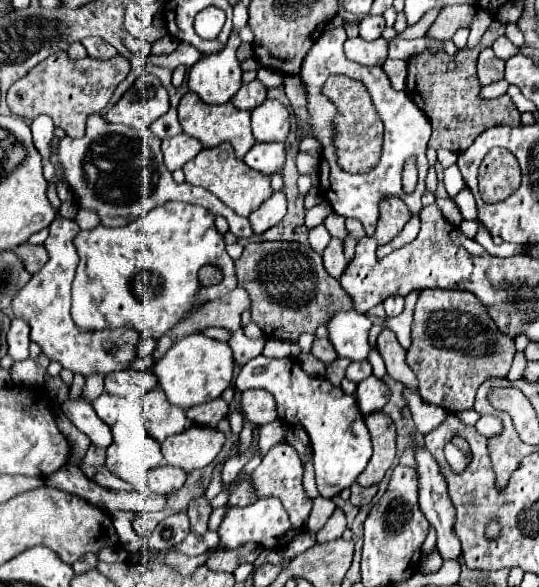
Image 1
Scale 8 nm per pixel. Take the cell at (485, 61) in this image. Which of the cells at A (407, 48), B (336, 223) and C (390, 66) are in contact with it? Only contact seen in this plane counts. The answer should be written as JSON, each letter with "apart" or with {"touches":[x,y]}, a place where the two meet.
{"A":"apart","B":"apart","C":"apart"}

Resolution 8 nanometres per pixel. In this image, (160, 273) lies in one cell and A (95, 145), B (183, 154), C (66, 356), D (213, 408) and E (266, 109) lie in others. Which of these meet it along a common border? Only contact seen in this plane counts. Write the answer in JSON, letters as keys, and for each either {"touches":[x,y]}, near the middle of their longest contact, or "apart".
{"A":{"touches":[161,205]},"B":"apart","C":{"touches":[95,329]},"D":"apart","E":"apart"}

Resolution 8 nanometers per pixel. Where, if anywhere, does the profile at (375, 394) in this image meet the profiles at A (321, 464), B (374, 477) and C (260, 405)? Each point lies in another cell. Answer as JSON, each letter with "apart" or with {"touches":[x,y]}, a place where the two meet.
{"A":{"touches":[358,405]},"B":{"touches":[373,411]},"C":"apart"}

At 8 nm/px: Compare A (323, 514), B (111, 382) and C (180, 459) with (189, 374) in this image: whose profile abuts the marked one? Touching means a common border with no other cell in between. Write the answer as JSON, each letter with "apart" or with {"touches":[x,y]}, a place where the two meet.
{"A":"apart","B":{"touches":[155,376]},"C":"apart"}

